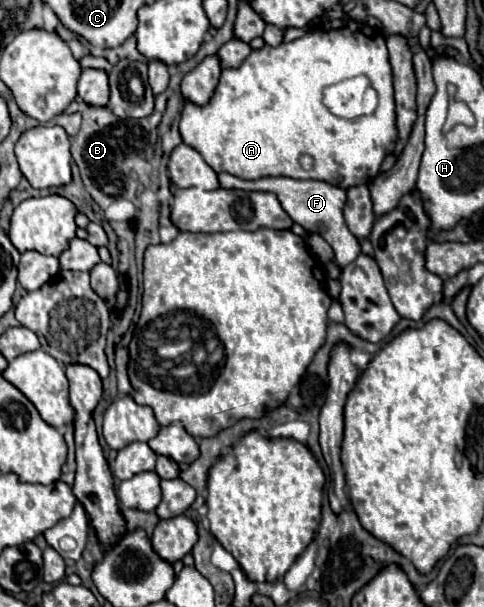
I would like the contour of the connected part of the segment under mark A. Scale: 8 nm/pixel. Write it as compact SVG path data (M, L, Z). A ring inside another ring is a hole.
M331 20L331 22L325 22L321 24L319 30L313 30L309 34L305 34L303 38L299 40L293 40L289 44L281 44L277 48L271 48L271 46L263 46L261 50L253 50L249 54L249 58L241 64L241 68L237 70L223 70L221 72L221 80L219 80L219 86L213 94L213 98L209 100L207 106L195 106L191 102L185 102L185 108L183 108L183 114L181 114L181 138L187 146L191 146L193 150L197 150L203 160L215 170L215 172L229 172L237 178L243 178L243 180L259 180L259 178L265 178L265 176L289 176L289 178L311 178L311 180L323 180L323 182L329 182L337 188L351 188L351 186L359 186L359 184L369 184L379 168L381 168L381 162L387 154L393 152L395 148L395 140L397 140L397 128L395 128L395 100L393 100L393 74L391 74L391 64L389 64L389 52L387 52L387 44L385 44L385 38L379 30L373 30L371 26L363 24L363 22L357 22L357 20ZM355 76L365 76L369 78L373 90L377 92L377 108L369 114L369 116L359 116L357 122L355 120L345 120L345 118L339 118L335 114L331 114L325 104L323 104L323 90L331 84L337 84L341 80L347 80L347 78L355 78ZM301 154L309 154L315 158L315 164L311 170L303 170L299 168L299 156Z

